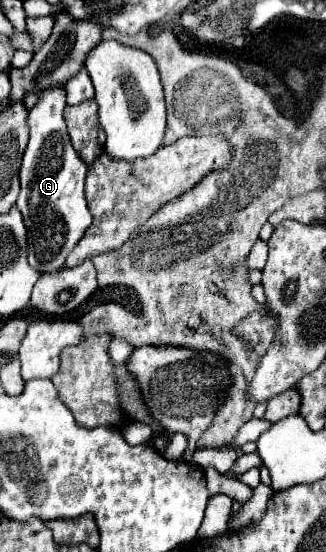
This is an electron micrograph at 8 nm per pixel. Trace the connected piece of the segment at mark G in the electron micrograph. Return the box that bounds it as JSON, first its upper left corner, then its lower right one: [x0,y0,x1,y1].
[17,85,91,273]

